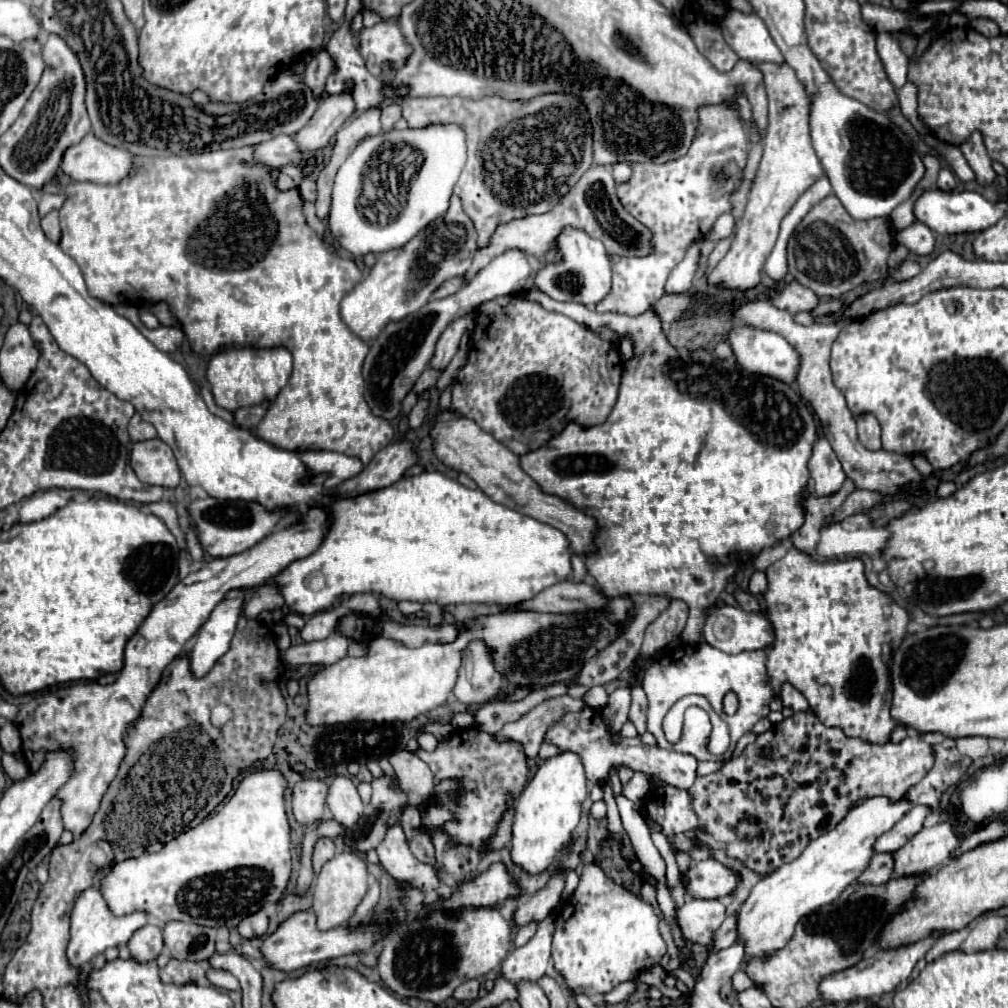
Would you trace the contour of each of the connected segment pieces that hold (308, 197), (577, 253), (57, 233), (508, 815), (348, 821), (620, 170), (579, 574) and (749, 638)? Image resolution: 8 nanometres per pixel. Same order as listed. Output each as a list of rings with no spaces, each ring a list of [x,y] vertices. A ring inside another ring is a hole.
[[[303,179],[299,191],[301,191],[301,197],[305,201],[315,201],[317,199],[317,187],[315,187],[315,183],[311,179]]]
[[[565,229],[557,237],[557,247],[563,255],[563,265],[549,263],[541,267],[535,277],[537,289],[557,301],[575,301],[583,305],[597,305],[599,301],[603,301],[611,291],[611,267],[603,243],[591,239],[581,229]]]
[[[49,211],[43,219],[41,219],[41,227],[45,231],[45,235],[57,243],[59,237],[61,237],[61,229],[59,229],[59,213],[57,211]]]
[[[509,801],[509,809],[505,811],[499,827],[497,827],[497,833],[487,841],[487,849],[501,849],[509,839],[511,839],[511,825],[513,825],[513,801]]]
[[[349,777],[333,779],[329,785],[327,795],[327,807],[333,813],[333,819],[345,827],[351,827],[359,821],[359,815],[363,815],[363,803],[357,793],[355,781]]]
[[[627,163],[613,165],[613,177],[617,183],[625,183],[627,179],[631,179],[631,167]]]
[[[573,555],[573,581],[581,583],[581,581],[585,581],[585,575],[587,575],[585,561],[579,555]]]
[[[719,607],[713,609],[707,619],[705,617],[698,623],[697,630],[701,635],[703,631],[703,639],[711,645],[717,647],[725,653],[741,653],[741,651],[753,651],[753,649],[765,649],[767,645],[771,645],[775,641],[773,637],[773,627],[767,619],[765,613],[761,611],[743,611],[739,607]],[[705,623],[705,627],[703,627]]]

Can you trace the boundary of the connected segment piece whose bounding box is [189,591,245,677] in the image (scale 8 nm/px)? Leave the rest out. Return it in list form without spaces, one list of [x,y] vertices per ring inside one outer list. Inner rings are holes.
[[[231,591],[205,621],[195,637],[195,645],[189,653],[193,673],[203,677],[221,655],[227,653],[235,633],[235,625],[245,601],[245,591]]]

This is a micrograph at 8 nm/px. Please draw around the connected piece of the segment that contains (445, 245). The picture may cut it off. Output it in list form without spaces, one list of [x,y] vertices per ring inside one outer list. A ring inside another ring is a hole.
[[[453,195],[451,207],[443,219],[425,227],[403,249],[393,249],[377,255],[377,261],[371,267],[367,279],[363,279],[341,301],[343,323],[363,341],[375,339],[387,323],[399,321],[419,311],[443,281],[465,275],[465,271],[471,267],[475,251],[477,231],[463,211],[459,197]]]

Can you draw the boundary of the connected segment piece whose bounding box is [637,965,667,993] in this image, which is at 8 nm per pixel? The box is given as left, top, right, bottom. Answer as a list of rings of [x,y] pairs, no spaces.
[[[657,965],[657,967],[651,967],[651,969],[643,969],[643,971],[639,973],[637,981],[645,983],[645,985],[655,985],[661,993],[665,993],[665,991],[667,991],[667,987],[665,987],[665,983],[663,983],[665,977],[667,977],[667,971]]]

